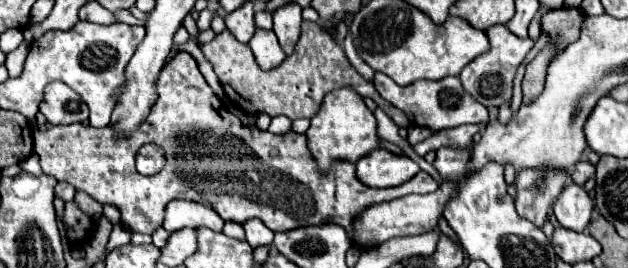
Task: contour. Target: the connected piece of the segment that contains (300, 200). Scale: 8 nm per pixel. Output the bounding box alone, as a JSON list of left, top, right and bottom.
[34,51,438,235]

